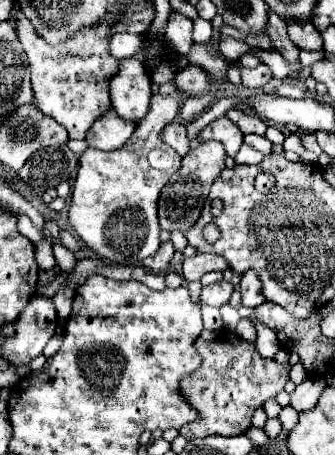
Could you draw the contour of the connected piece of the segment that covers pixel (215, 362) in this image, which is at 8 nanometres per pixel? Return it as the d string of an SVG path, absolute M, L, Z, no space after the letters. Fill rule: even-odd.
M205 329L195 341L195 349L201 355L201 367L185 375L179 383L183 399L197 411L197 419L179 429L185 439L207 437L215 433L225 437L243 433L251 425L255 409L283 391L285 383L289 381L289 365L263 359L253 343L239 339L235 333L225 333L225 329Z

